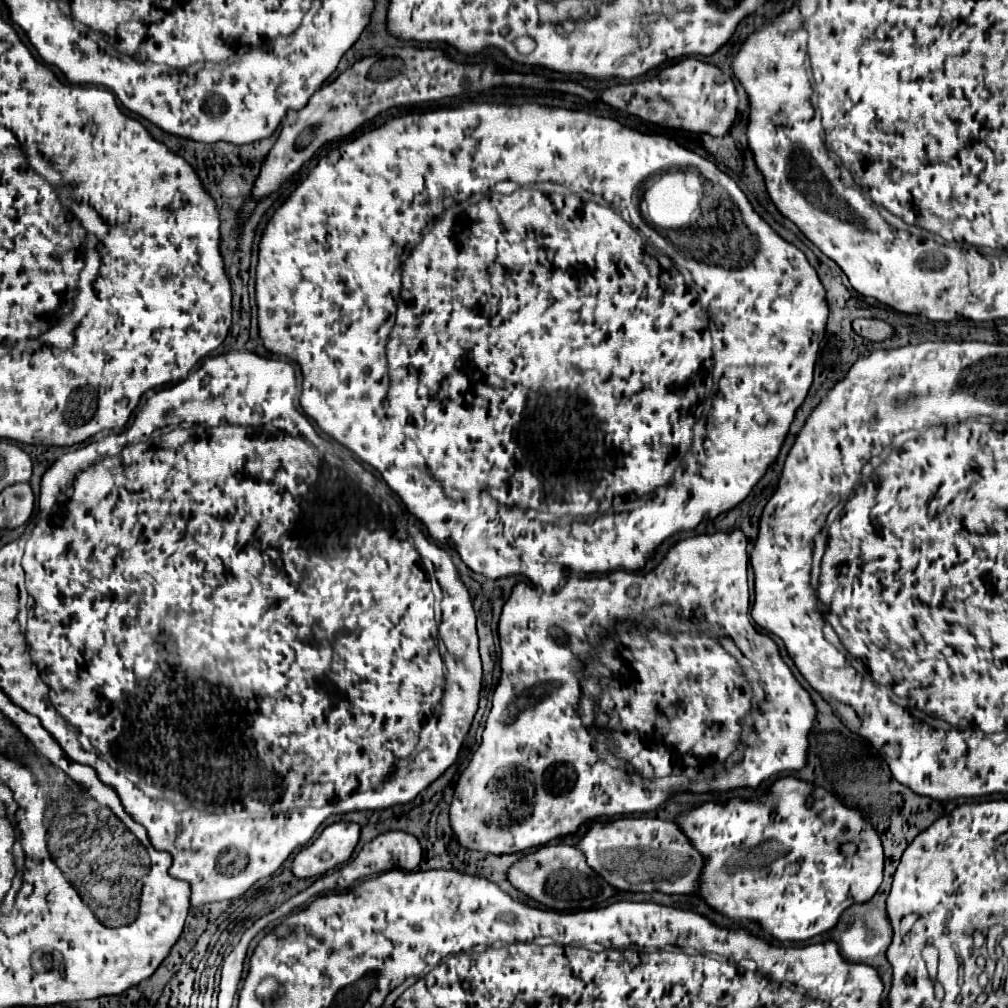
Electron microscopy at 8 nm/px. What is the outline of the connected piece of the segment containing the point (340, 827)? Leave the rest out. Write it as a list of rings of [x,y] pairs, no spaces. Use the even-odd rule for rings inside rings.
[[[337,822],[327,826],[315,842],[305,846],[293,860],[293,872],[299,878],[319,876],[349,860],[357,846],[361,826],[355,822]]]

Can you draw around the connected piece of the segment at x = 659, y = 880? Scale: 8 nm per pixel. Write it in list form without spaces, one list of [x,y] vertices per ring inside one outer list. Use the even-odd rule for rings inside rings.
[[[619,818],[611,822],[595,822],[589,832],[577,844],[585,852],[587,864],[599,872],[611,886],[625,892],[665,892],[665,894],[693,894],[701,882],[701,870],[705,856],[693,848],[689,838],[675,822],[663,822],[659,818]]]

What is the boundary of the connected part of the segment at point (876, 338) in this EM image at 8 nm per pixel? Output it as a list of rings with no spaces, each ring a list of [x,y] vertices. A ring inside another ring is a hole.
[[[857,318],[853,322],[853,328],[859,336],[873,340],[873,342],[883,342],[887,338],[895,336],[895,328],[889,326],[885,320],[867,320],[867,318]]]

